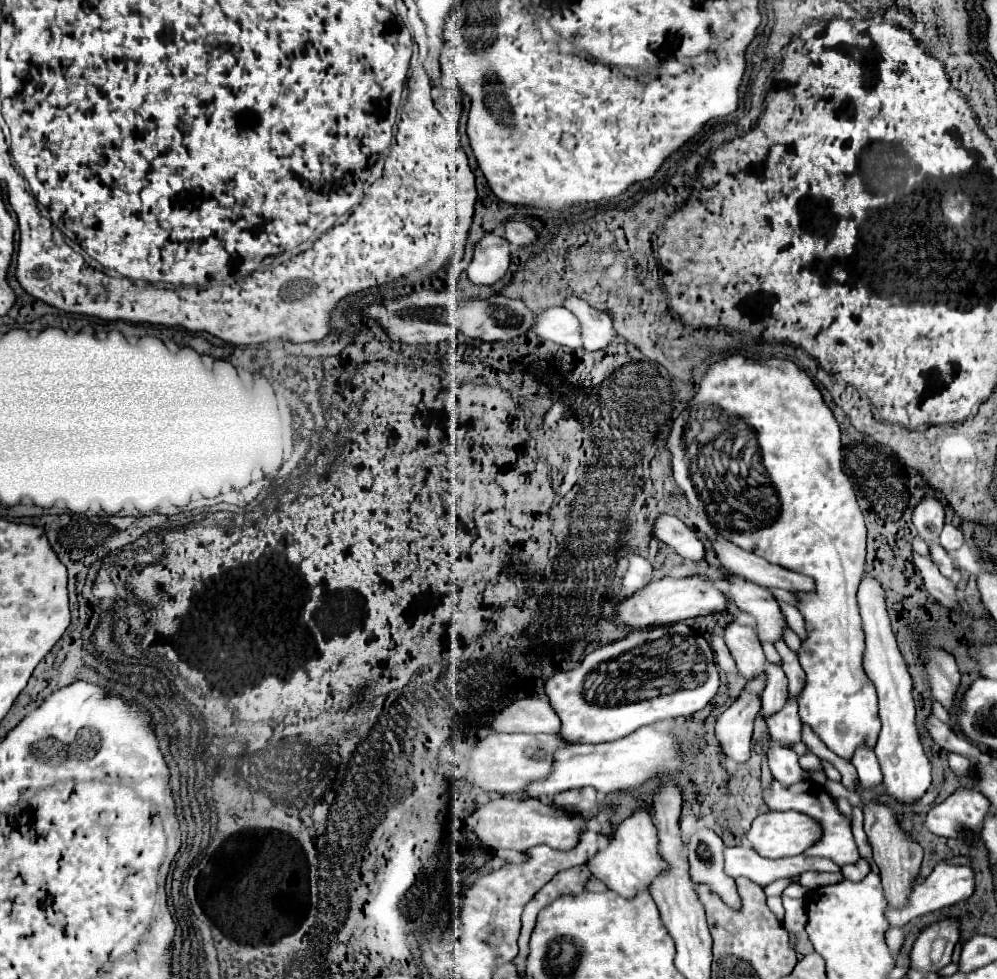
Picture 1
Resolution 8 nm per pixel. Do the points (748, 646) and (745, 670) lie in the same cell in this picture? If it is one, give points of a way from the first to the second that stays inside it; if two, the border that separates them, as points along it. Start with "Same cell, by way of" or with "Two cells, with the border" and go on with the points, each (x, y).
Same cell, by way of (747, 658)

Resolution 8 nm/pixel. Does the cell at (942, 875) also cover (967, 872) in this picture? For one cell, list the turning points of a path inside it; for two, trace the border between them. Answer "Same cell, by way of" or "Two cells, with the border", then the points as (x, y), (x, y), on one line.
Same cell, by way of (955, 876)

